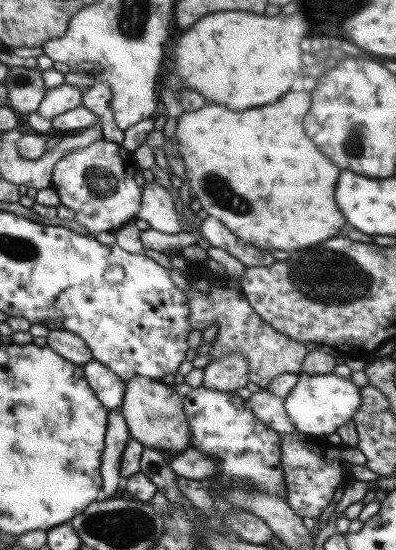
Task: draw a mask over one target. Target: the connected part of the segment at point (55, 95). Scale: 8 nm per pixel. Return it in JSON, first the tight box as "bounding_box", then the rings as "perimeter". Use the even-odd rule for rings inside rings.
{"bounding_box":[36,85,84,120],"perimeter":[[[59,85],[54,89],[46,89],[41,103],[37,106],[36,113],[50,120],[56,115],[65,113],[70,109],[81,106],[81,95],[84,91],[71,85]]]}

